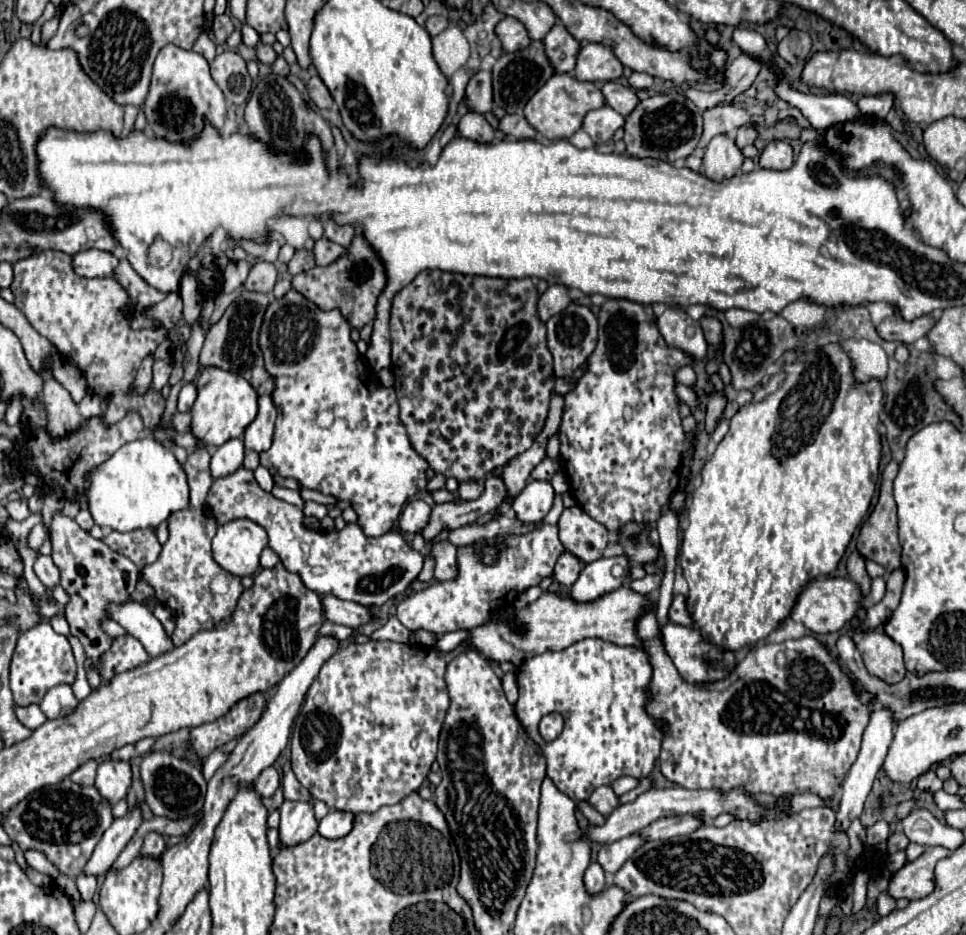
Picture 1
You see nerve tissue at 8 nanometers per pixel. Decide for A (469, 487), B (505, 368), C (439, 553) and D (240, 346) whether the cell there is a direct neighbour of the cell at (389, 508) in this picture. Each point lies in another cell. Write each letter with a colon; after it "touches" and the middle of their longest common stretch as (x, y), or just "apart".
A: apart
B: touches (407, 431)
C: apart
D: touches (261, 351)

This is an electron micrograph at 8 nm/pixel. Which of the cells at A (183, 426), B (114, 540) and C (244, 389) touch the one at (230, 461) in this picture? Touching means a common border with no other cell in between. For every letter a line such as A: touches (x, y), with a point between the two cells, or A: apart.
A: apart
B: apart
C: touches (225, 442)

